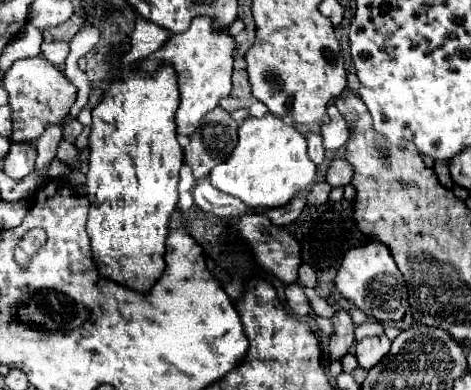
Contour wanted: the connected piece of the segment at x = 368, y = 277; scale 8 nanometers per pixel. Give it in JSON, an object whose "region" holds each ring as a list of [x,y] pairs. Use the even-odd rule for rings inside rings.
{"region":[[[369,242],[363,246],[349,248],[337,270],[335,286],[343,298],[347,298],[369,318],[375,318],[379,322],[387,322],[387,320],[397,322],[409,310],[409,294],[407,294],[403,274],[399,272],[395,260],[391,258],[389,248],[379,242]]]}

